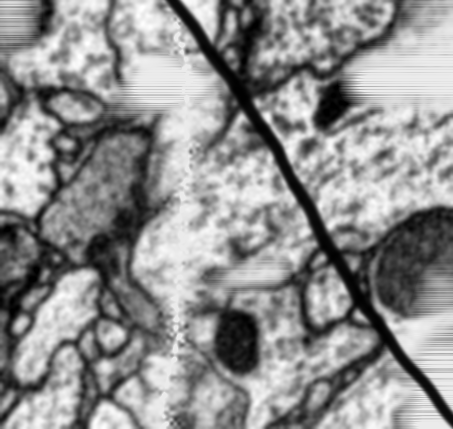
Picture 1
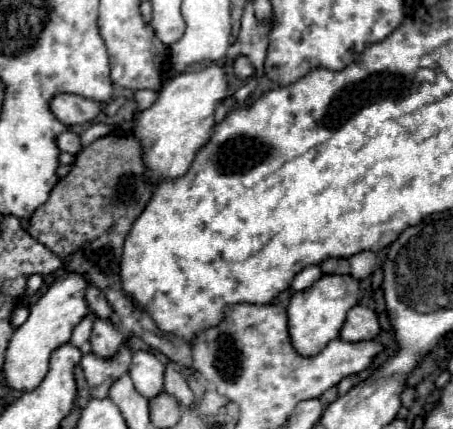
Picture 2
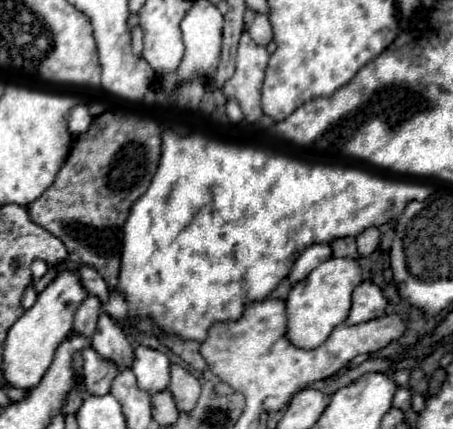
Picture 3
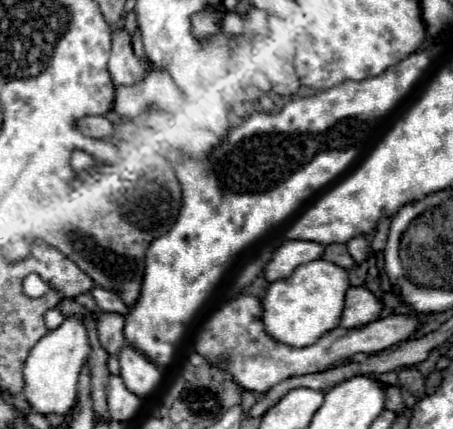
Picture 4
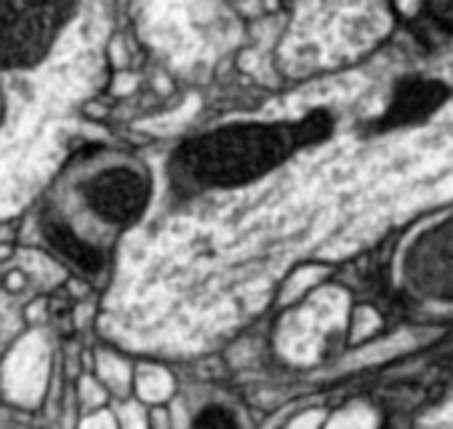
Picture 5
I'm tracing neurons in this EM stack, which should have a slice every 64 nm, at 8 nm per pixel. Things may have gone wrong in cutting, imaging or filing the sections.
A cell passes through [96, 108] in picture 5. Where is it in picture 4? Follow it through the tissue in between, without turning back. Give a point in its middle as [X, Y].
[94, 127]

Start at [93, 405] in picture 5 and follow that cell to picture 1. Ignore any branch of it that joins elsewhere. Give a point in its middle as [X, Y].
[109, 369]

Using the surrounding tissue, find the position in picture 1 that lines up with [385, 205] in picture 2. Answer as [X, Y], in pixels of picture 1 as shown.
[372, 206]

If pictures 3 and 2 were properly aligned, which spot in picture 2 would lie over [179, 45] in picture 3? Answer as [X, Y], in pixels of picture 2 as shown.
[183, 24]

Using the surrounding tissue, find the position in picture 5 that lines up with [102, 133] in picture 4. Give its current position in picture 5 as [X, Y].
[96, 115]

